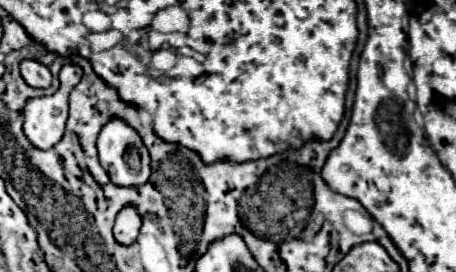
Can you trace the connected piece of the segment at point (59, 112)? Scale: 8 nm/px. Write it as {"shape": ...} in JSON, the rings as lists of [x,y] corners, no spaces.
{"shape":[[[60,83],[58,91],[50,97],[30,99],[24,109],[24,135],[36,149],[52,149],[64,135],[68,119],[68,95],[72,85]]]}

